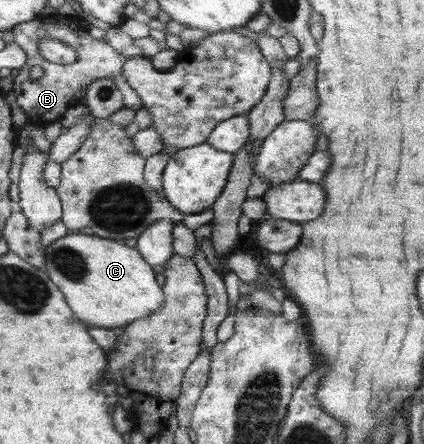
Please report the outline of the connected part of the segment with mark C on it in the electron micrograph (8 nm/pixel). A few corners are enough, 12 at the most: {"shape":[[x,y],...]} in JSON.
{"shape":[[71,234],[47,272],[78,317],[116,329],[166,305],[137,247]]}

